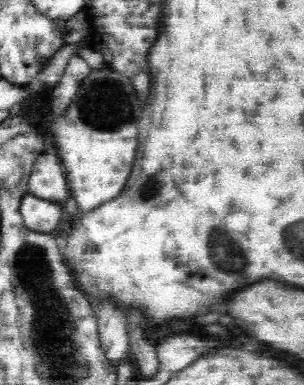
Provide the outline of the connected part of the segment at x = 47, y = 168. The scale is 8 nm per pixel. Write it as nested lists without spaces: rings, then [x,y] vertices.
[[[45,152],[37,157],[28,180],[28,193],[36,197],[64,203],[71,191],[63,167],[54,152]]]

